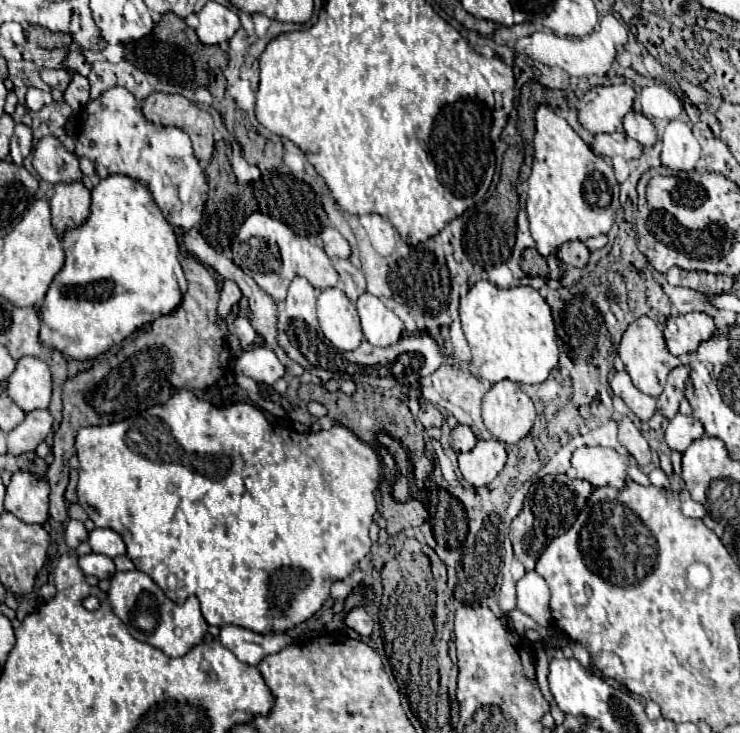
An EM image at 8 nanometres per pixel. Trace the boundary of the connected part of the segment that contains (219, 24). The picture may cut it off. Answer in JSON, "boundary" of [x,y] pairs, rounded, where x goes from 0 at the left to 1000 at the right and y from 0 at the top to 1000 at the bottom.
{"boundary":[[[281,3],[270,14],[268,25],[270,25],[270,33],[265,38],[265,46],[273,60],[308,57],[324,38],[322,19],[295,3]]]}

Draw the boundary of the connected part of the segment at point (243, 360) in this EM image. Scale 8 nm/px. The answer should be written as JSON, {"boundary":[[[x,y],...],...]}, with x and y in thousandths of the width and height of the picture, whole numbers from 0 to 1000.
{"boundary":[[[362,472],[330,480],[324,488],[316,491],[316,505],[357,524],[370,524],[386,508],[381,494],[373,488],[368,477],[362,477]]]}

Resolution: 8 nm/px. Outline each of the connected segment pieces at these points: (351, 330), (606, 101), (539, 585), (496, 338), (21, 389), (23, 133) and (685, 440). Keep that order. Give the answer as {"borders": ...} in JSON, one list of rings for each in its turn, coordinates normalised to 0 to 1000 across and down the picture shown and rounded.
{"borders":[[[[443,393],[430,404],[430,437],[438,458],[457,477],[481,477],[492,461],[481,417],[459,393]]],[[[849,115],[803,117],[781,136],[781,166],[800,183],[832,180],[841,175],[841,161],[851,153],[857,123]]],[[[722,778],[711,780],[711,786],[700,794],[700,829],[722,843],[730,854],[743,851],[743,827],[741,827],[741,799],[732,786]]],[[[649,382],[622,407],[622,437],[638,480],[638,499],[649,518],[668,524],[686,516],[700,524],[730,524],[754,497],[754,469],[743,417],[727,396],[716,390],[678,396]]],[[[27,488],[19,510],[11,516],[11,540],[32,559],[65,557],[70,518],[65,497],[51,488]]],[[[22,169],[22,177],[19,177],[19,186],[24,191],[24,199],[27,199],[27,210],[35,216],[43,205],[43,177],[32,169]]],[[[914,565],[900,584],[900,606],[905,614],[916,614],[924,617],[941,598],[946,598],[951,592],[951,581],[943,570],[924,568],[924,565]]]]}

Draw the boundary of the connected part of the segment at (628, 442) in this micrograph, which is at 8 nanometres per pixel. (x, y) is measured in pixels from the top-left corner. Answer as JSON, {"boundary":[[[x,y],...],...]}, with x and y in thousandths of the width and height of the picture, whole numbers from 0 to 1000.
{"boundary":[[[843,568],[835,576],[835,600],[859,625],[859,630],[865,636],[878,633],[878,611],[876,611],[876,603],[865,592],[865,587],[854,578],[854,573],[849,568]]]}

